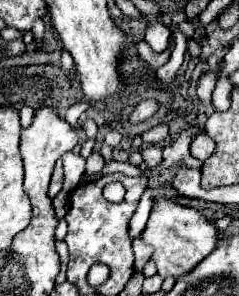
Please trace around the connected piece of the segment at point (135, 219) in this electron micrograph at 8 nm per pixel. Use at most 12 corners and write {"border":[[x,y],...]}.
{"border":[[148,188],[130,220],[130,238],[138,238],[148,222],[154,192]]}

